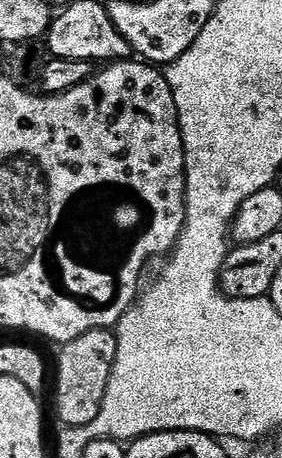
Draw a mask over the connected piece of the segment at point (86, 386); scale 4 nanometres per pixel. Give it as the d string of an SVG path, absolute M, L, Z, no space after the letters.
M107 328L90 330L69 344L59 349L60 357L56 360L56 416L61 425L69 428L81 428L94 418L98 418L98 410L102 410L102 398L106 398L106 386L110 382L110 374L114 370L114 358L118 358L118 342L115 331Z

